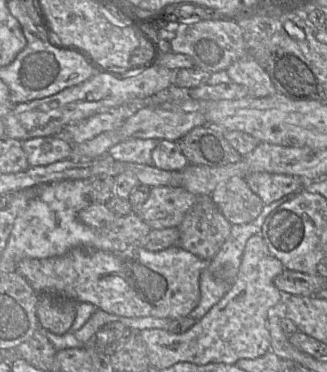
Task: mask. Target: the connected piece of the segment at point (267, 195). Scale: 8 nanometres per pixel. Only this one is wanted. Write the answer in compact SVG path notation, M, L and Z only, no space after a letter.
M267 172L252 173L245 180L265 205L299 191L306 183L300 177Z

